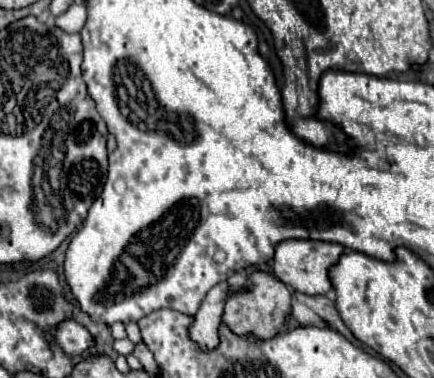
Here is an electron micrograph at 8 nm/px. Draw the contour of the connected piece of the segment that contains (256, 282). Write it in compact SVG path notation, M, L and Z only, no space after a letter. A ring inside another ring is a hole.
M255 271L251 275L251 283L253 283L251 285L253 289L249 289L247 293L237 293L225 301L223 323L235 335L247 337L251 333L259 341L269 341L287 329L287 319L291 315L291 291L277 277L269 273L261 273L261 271Z

